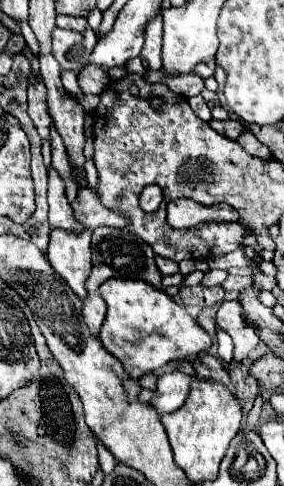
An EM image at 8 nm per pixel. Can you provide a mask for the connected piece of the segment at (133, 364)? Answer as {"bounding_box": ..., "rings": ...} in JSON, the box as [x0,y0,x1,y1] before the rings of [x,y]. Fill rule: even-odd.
{"bounding_box":[98,280,212,378],"rings":[[[106,280],[98,292],[108,306],[100,342],[122,362],[128,376],[140,378],[172,360],[196,358],[212,344],[208,332],[164,290],[152,288],[142,280]]]}

